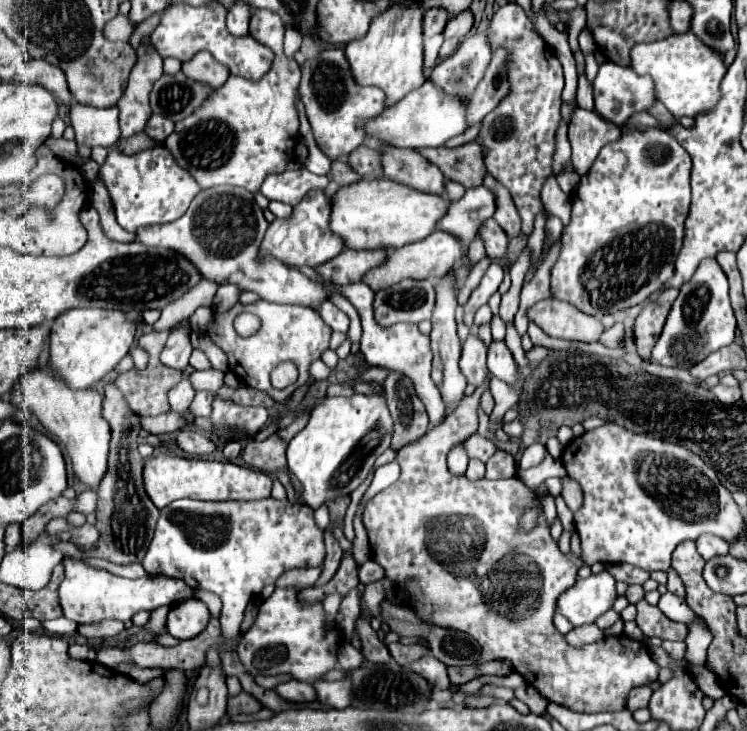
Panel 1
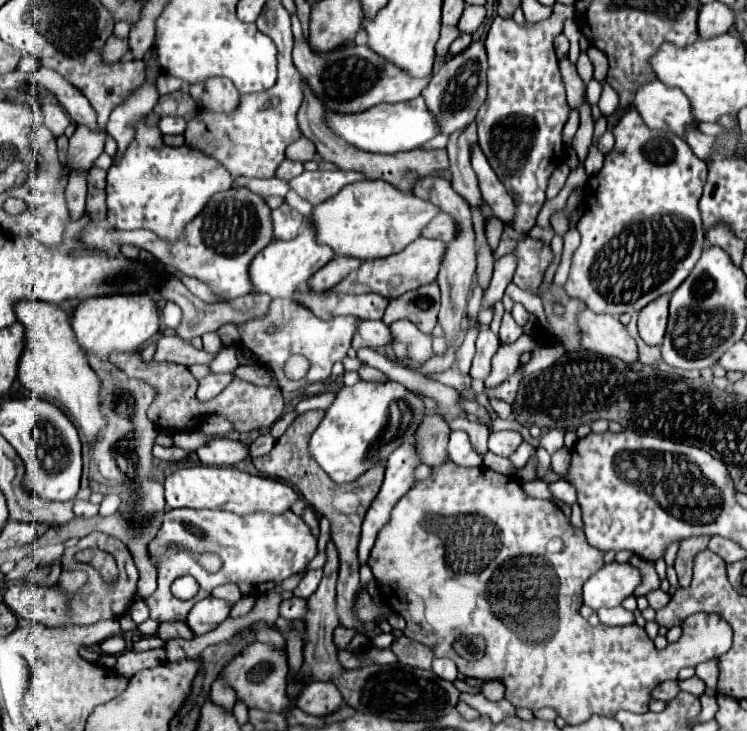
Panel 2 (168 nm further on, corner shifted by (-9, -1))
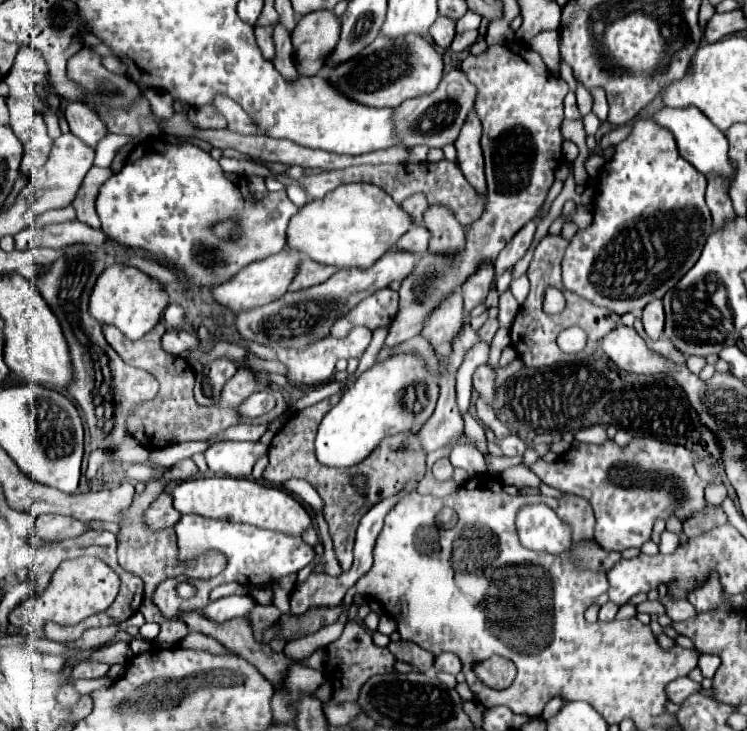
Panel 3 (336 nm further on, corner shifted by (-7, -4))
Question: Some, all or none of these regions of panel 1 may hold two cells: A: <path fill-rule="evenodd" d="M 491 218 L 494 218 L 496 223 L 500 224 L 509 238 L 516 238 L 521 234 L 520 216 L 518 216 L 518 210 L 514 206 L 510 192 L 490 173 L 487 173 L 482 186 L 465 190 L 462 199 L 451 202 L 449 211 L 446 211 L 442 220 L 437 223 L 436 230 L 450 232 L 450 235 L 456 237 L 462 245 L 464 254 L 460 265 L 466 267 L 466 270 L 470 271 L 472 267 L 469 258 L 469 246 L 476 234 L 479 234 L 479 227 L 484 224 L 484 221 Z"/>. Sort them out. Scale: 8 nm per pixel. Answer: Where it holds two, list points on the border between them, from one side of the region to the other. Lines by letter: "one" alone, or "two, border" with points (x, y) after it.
A: two, border (482, 186), (487, 187), (492, 192), (496, 202), (492, 217)

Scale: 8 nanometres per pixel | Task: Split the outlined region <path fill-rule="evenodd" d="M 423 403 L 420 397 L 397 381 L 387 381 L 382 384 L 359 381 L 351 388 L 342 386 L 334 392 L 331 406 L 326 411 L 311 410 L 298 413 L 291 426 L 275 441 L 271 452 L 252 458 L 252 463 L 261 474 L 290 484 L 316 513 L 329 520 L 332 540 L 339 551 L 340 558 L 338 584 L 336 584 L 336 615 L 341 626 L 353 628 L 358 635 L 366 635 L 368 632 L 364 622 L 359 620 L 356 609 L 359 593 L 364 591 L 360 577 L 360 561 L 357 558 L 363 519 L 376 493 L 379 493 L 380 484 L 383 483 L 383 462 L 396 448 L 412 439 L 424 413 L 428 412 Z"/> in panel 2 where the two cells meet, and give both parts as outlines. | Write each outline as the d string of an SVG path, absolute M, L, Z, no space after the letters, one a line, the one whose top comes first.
M359 381L351 388L342 386L334 392L331 406L327 408L323 420L308 440L308 456L318 464L332 483L336 485L352 484L363 473L371 471L379 463L386 461L396 448L412 439L424 413L428 412L423 403L420 397L411 393L408 388L397 381L387 381L382 384Z
M319 410L298 413L291 426L275 441L271 452L252 458L252 463L264 476L290 484L316 513L329 520L332 540L339 551L340 558L338 584L336 584L336 615L341 626L349 629L353 628L358 635L366 635L368 632L367 628L365 628L364 622L359 620L356 609L359 593L364 591L360 577L360 561L357 558L357 546L359 546L359 541L361 540L363 519L376 493L379 493L380 484L383 483L384 463L379 463L371 471L363 473L352 484L336 485L332 483L332 480L324 475L318 464L307 453L308 440L310 440L311 434L323 420L324 414L325 411Z

